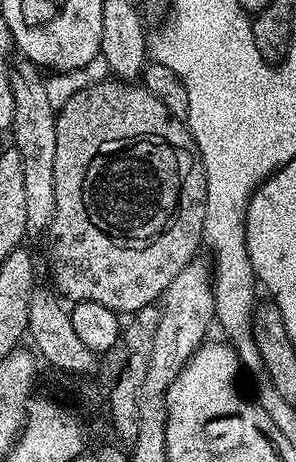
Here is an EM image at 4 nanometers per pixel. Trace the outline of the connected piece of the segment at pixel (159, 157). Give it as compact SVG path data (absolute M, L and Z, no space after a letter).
M106 78L103 83L79 89L57 111L55 125L55 203L53 219L47 228L47 235L53 238L53 283L57 286L58 296L66 295L69 301L82 303L95 301L99 305L107 305L107 309L118 313L136 313L144 307L156 304L164 296L165 291L175 281L175 277L194 260L197 246L203 243L205 229L205 206L207 205L207 177L205 167L201 164L201 156L197 154L197 146L188 126L182 120L167 113L167 105L159 101L159 97L151 97L144 86L134 85L129 81L118 81Z

